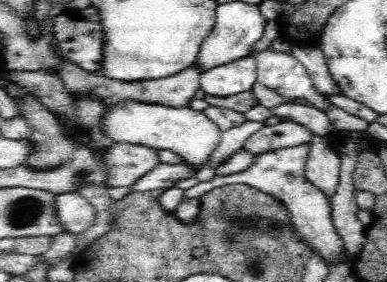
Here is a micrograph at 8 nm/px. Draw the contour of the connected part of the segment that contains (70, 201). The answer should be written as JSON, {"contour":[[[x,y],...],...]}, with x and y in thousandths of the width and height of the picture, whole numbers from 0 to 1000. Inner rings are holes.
{"contour":[[[196,677],[145,688],[142,752],[147,780],[189,830],[222,823],[245,798],[243,730]]]}

